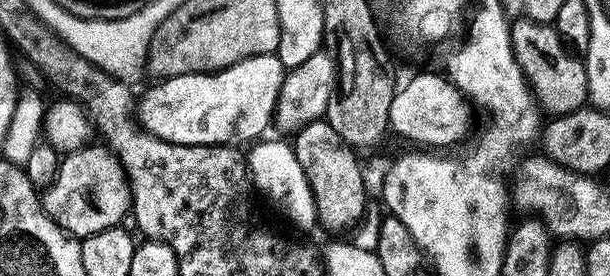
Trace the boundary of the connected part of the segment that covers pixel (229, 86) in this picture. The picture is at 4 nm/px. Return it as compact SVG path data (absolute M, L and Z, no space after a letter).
M276 53L252 54L238 58L221 70L212 72L190 72L174 78L158 81L145 95L139 98L139 122L144 129L164 142L183 144L184 146L223 146L236 143L242 138L245 144L260 139L261 134L275 118L277 97L287 71L278 60Z

